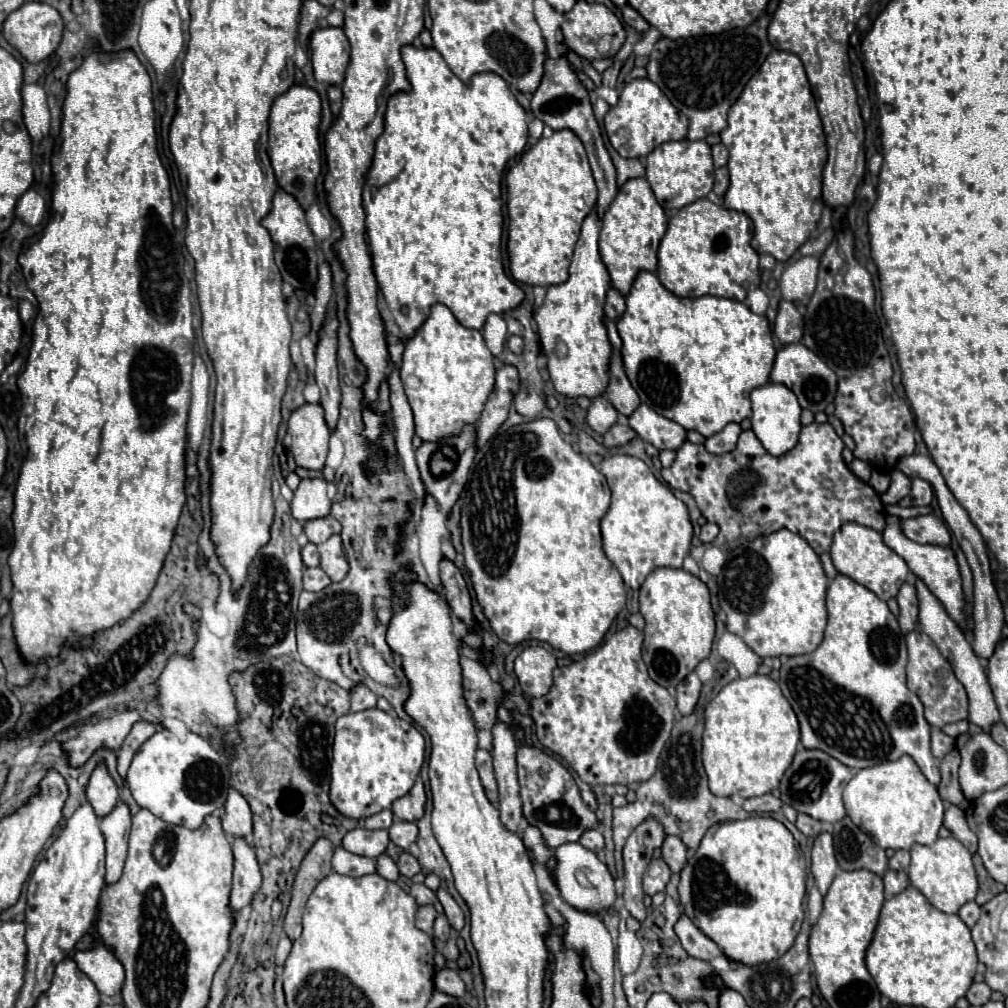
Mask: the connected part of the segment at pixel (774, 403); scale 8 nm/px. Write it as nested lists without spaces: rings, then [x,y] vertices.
[[[767,383],[767,385],[751,391],[751,403],[753,403],[751,425],[753,425],[753,433],[757,435],[761,445],[775,457],[791,451],[791,447],[795,447],[795,443],[799,441],[799,431],[801,431],[801,421],[799,421],[801,407],[795,399],[795,393],[783,385]]]

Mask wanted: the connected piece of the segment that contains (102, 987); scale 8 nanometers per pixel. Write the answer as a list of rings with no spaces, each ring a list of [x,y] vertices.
[[[95,923],[91,927],[91,937],[93,937],[93,947],[75,951],[73,959],[77,967],[95,983],[97,991],[115,997],[123,989],[123,965],[119,959],[115,959],[115,953],[99,939],[99,933],[95,931]]]

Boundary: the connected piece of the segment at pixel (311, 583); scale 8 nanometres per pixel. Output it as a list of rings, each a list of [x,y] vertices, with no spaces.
[[[319,567],[307,569],[305,575],[303,575],[303,589],[305,591],[323,591],[329,583],[331,583],[331,579]]]

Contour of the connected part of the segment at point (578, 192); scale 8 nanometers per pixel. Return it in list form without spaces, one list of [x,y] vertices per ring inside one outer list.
[[[569,131],[541,137],[507,171],[507,251],[511,275],[527,285],[557,285],[569,275],[569,263],[583,219],[595,209],[597,187],[581,139]]]

